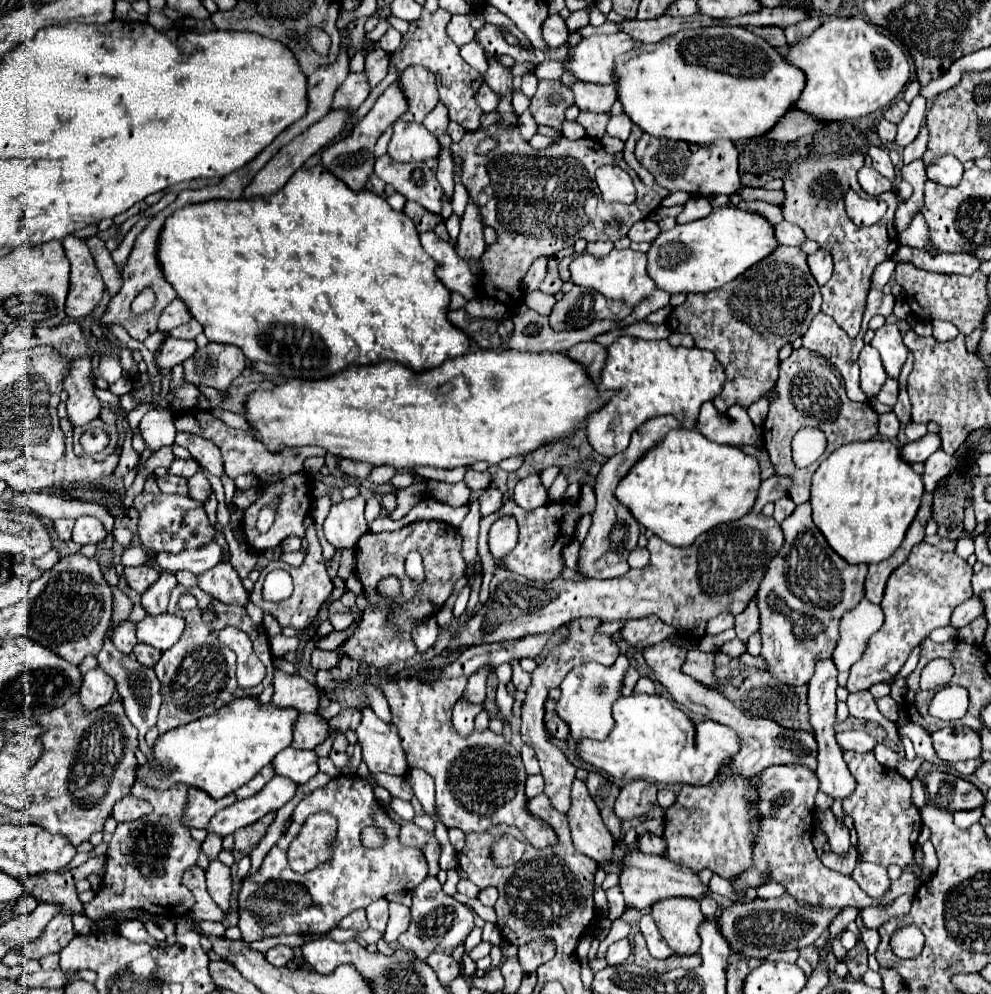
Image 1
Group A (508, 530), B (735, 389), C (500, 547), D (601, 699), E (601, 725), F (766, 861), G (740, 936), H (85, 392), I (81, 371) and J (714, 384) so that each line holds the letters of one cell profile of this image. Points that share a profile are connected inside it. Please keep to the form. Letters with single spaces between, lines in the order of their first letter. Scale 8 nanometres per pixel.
A C
B
D E
F
G
H I
J

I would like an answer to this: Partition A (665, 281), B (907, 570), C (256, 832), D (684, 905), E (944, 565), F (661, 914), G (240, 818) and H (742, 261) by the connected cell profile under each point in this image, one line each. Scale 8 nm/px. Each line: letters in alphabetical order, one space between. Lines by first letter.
A H
B E
C
D F
G

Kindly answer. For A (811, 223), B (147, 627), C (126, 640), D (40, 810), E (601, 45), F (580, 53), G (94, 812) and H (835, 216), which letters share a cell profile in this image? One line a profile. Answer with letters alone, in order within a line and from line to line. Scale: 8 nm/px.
A H
B
C
D G
E F

